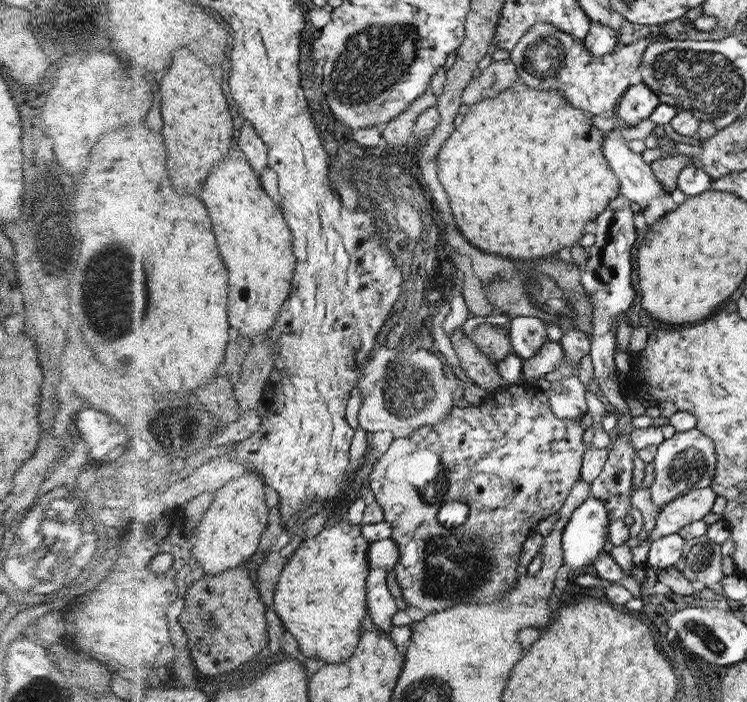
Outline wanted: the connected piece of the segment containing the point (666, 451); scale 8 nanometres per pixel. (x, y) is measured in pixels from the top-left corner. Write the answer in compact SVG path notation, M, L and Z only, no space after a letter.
M694 427L686 432L676 432L671 438L664 439L658 445L653 463L656 478L654 478L649 490L654 506L660 511L668 502L688 494L690 490L710 487L715 479L718 456L716 456L716 447L712 437L708 437L706 433Z

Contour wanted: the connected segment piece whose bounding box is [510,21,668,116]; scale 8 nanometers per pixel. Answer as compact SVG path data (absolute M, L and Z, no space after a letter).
M540 21L526 31L523 38L511 50L510 58L516 65L517 76L522 78L525 85L560 91L574 107L601 116L608 111L615 112L620 98L636 80L644 50L652 42L664 42L664 40L668 38L642 37L630 45L620 46L609 56L597 57L586 48L583 39L576 39L574 35L558 29L548 21Z

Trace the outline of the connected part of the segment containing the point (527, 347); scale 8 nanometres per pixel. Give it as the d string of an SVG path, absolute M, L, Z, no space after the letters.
M535 316L512 317L508 336L515 353L524 361L533 358L547 340L547 326Z

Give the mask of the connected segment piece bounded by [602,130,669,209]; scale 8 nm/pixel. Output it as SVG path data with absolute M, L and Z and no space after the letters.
M613 130L604 135L605 156L612 171L619 177L621 194L643 209L660 205L660 199L668 193L662 182L654 176L651 165L646 164L642 155L632 152L620 139L613 138Z

